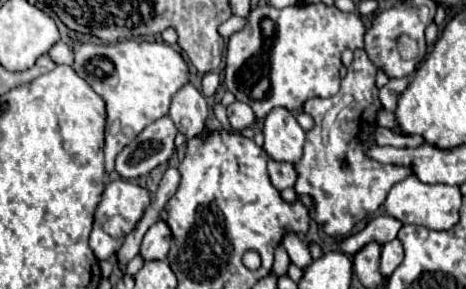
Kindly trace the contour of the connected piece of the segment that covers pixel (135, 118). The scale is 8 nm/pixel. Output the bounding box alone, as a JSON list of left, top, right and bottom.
[73,41,189,173]

